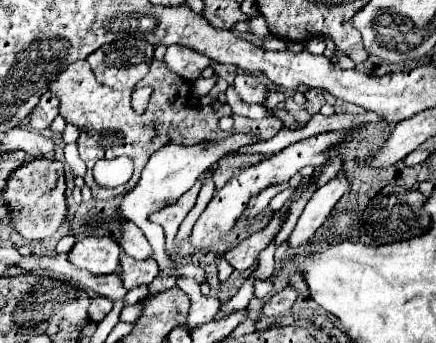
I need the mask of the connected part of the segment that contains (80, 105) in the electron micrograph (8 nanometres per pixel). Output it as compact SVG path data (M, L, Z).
M77 60L71 64L65 72L57 76L57 80L49 86L49 92L59 98L59 114L81 128L81 136L77 140L79 154L87 162L87 176L85 182L93 190L93 196L105 198L105 188L97 186L93 180L93 166L101 158L115 158L115 156L127 156L135 164L135 172L127 184L121 186L121 194L129 192L143 166L147 164L149 156L161 148L167 142L179 142L179 144L197 144L201 140L223 140L229 134L221 132L217 128L219 114L213 112L211 106L199 106L199 108L187 108L187 96L189 96L189 82L181 80L179 74L171 72L165 62L153 60L149 74L140 80L135 88L151 86L151 98L147 104L145 114L137 114L131 106L131 90L115 90L99 84L87 64L87 60Z

